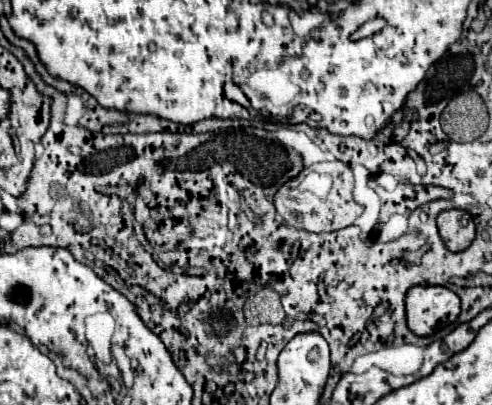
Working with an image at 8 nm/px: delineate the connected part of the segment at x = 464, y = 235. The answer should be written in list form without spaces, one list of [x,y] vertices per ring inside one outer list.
[[[448,209],[438,215],[438,231],[450,251],[464,251],[474,241],[476,225],[468,211]]]

